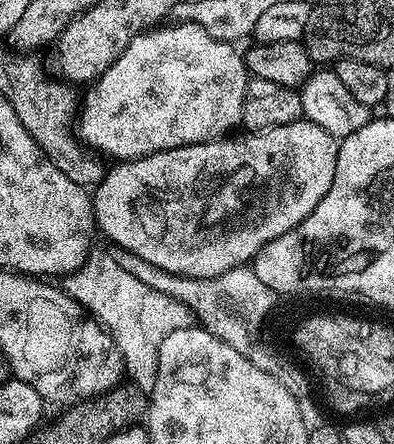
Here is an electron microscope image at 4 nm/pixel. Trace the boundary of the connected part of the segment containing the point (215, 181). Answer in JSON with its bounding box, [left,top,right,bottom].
[92,119,338,279]

